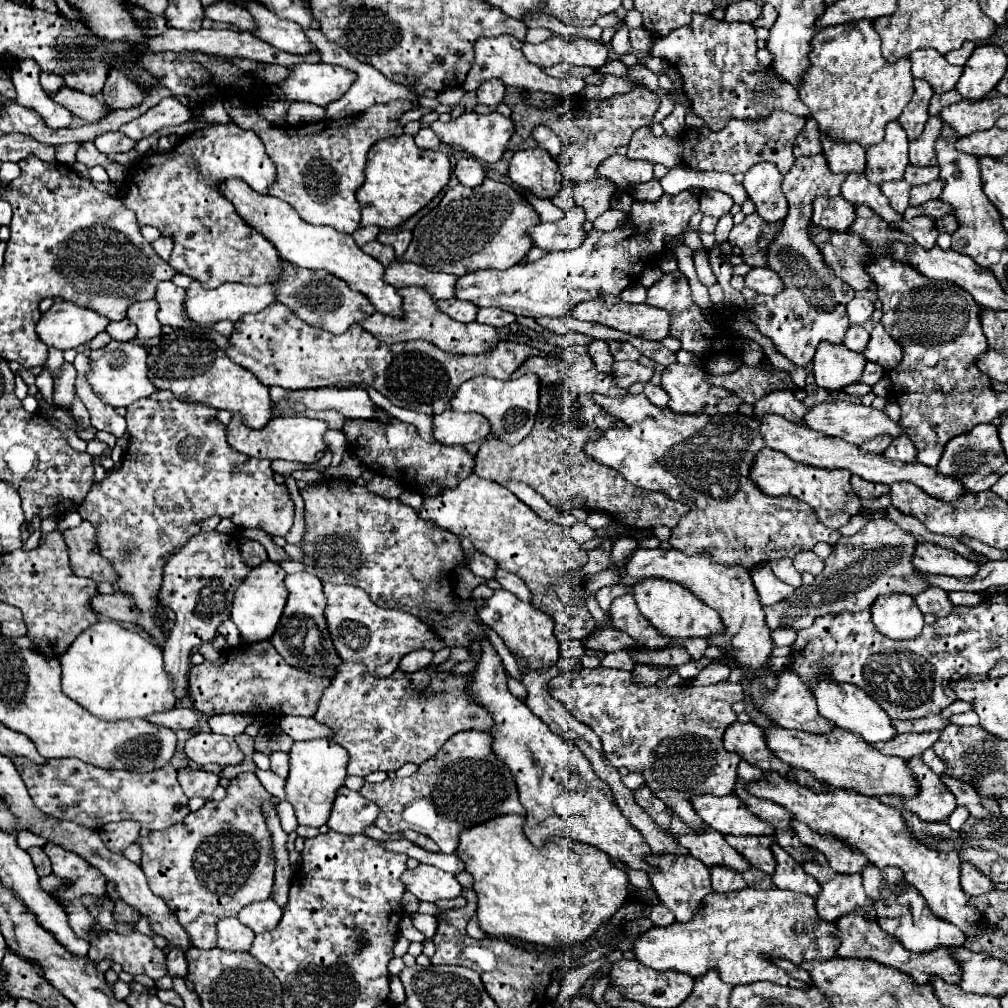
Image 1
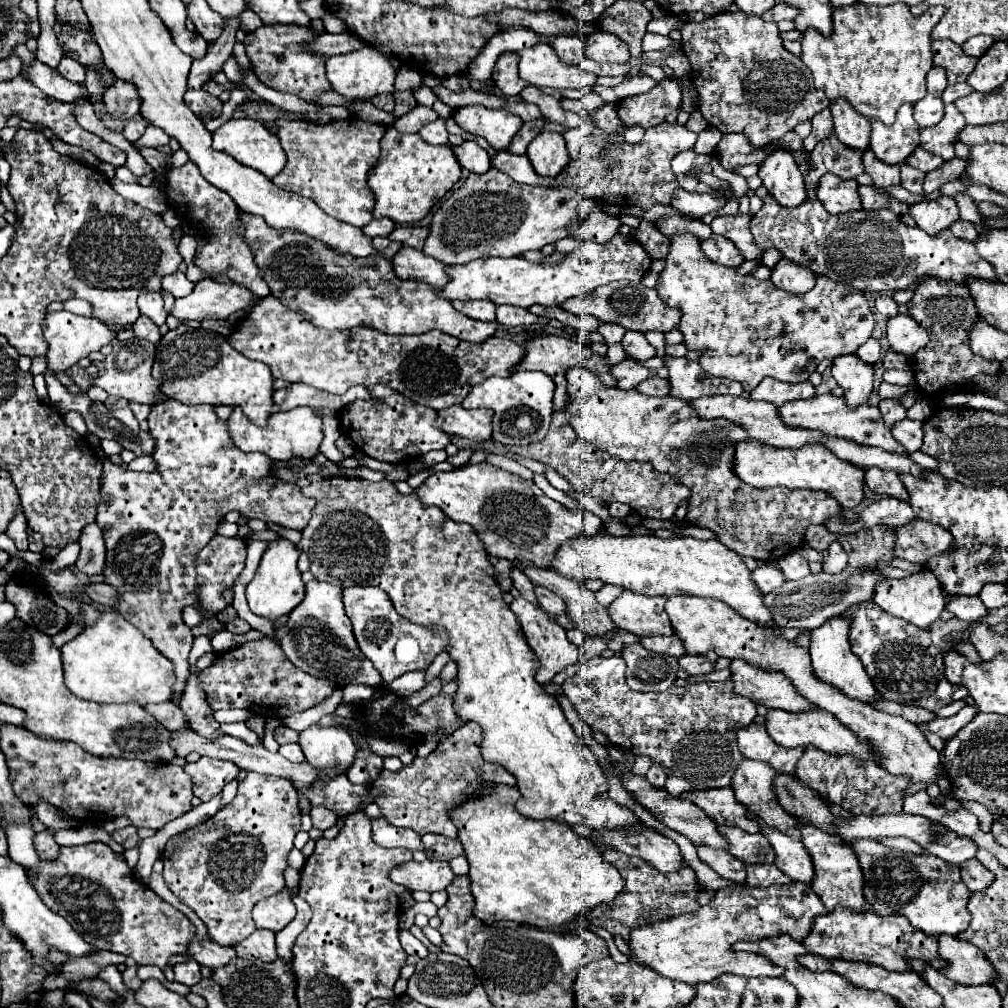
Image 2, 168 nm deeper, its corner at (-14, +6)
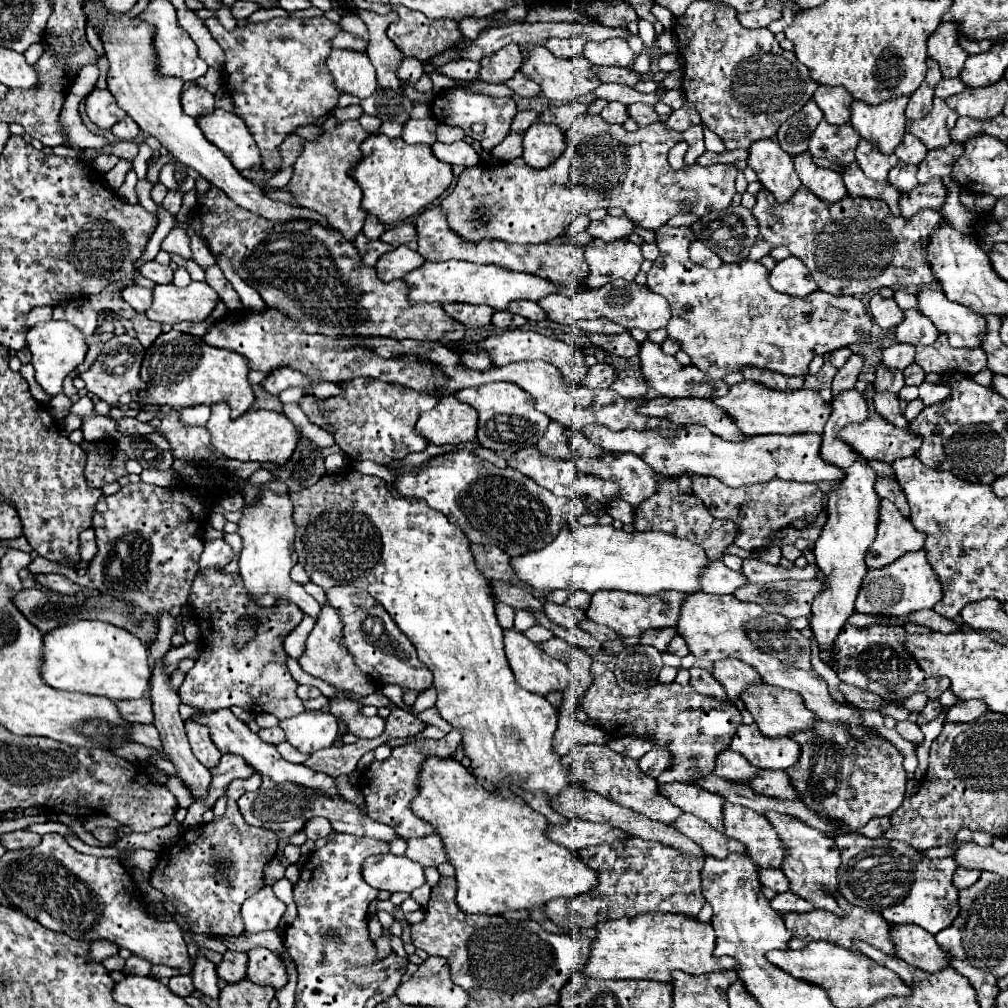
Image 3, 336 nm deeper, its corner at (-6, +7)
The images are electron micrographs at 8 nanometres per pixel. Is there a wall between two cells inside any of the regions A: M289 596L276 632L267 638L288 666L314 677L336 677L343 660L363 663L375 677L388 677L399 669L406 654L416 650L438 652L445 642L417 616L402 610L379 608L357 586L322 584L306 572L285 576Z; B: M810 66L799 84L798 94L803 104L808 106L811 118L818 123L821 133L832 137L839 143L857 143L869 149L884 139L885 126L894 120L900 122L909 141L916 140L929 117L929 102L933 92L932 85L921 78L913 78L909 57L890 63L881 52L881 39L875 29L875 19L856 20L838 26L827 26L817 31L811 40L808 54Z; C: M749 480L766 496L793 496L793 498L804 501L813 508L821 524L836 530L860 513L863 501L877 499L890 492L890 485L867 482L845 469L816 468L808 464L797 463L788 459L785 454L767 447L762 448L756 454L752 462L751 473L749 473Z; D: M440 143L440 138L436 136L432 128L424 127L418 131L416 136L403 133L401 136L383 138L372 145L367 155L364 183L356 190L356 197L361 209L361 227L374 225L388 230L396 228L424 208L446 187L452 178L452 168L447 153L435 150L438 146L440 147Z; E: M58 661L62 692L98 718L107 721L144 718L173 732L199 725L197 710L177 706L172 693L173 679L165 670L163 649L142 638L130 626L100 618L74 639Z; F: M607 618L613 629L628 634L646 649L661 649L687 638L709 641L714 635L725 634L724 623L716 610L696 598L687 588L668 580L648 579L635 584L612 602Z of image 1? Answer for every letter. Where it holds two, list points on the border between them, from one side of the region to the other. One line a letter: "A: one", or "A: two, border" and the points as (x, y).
A: two, border (323, 584), (322, 591), (326, 601), (324, 614), (327, 630), (335, 651), (342, 660)
B: two, border (915, 78), (912, 81), (914, 88), (912, 97), (903, 107), (897, 119)
C: two, border (852, 475), (849, 478), (851, 488), (863, 500)
D: two, border (413, 136), (414, 142), (419, 147), (434, 149)
E: two, border (176, 706), (170, 710), (152, 712), (147, 718)
F: two, border (630, 590), (636, 607), (644, 618), (661, 635), (672, 642)

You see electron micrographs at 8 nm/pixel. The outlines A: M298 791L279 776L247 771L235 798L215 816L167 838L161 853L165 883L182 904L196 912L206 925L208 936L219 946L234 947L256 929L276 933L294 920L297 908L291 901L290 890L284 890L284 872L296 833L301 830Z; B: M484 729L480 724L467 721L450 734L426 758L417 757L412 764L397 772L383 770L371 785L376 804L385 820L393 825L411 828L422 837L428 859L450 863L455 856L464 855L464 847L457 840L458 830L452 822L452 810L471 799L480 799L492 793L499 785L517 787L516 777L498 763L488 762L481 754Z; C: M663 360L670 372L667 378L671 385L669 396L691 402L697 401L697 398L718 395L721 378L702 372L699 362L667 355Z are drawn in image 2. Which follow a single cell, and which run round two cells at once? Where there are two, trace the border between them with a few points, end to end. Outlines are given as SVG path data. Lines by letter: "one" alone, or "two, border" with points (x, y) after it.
A: two, border (283, 890), (264, 897), (253, 906), (251, 916), (256, 928)
B: two, border (421, 835), (432, 832), (456, 839)
C: one

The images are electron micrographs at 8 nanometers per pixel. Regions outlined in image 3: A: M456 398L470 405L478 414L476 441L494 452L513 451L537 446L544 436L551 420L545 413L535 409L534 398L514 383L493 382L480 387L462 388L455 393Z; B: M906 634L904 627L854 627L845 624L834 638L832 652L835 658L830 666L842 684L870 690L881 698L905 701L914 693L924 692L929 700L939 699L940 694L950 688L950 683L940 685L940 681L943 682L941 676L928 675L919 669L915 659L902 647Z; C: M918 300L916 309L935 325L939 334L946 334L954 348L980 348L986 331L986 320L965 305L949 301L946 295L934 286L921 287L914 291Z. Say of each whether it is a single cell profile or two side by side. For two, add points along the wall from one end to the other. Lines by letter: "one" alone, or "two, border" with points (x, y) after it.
A: one
B: one
C: one

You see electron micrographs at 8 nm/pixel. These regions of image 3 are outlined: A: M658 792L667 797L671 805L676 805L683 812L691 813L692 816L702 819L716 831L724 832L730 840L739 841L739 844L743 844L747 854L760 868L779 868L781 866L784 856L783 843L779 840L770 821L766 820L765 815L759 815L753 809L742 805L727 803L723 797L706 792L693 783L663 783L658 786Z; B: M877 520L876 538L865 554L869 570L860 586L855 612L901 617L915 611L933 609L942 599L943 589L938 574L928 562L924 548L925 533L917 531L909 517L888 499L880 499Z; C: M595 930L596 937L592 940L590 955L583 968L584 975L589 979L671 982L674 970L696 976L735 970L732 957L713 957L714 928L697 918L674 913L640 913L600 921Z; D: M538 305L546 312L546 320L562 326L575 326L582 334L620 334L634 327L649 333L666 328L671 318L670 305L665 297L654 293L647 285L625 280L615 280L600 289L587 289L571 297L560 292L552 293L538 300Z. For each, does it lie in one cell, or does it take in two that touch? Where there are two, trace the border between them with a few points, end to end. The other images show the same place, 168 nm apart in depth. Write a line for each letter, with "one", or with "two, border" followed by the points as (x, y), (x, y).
A: two, border (725, 802), (721, 809), (723, 831)
B: two, border (923, 548), (908, 551), (885, 567), (869, 570)
C: one
D: two, border (575, 326), (582, 319), (603, 316), (613, 322), (617, 322), (624, 329)

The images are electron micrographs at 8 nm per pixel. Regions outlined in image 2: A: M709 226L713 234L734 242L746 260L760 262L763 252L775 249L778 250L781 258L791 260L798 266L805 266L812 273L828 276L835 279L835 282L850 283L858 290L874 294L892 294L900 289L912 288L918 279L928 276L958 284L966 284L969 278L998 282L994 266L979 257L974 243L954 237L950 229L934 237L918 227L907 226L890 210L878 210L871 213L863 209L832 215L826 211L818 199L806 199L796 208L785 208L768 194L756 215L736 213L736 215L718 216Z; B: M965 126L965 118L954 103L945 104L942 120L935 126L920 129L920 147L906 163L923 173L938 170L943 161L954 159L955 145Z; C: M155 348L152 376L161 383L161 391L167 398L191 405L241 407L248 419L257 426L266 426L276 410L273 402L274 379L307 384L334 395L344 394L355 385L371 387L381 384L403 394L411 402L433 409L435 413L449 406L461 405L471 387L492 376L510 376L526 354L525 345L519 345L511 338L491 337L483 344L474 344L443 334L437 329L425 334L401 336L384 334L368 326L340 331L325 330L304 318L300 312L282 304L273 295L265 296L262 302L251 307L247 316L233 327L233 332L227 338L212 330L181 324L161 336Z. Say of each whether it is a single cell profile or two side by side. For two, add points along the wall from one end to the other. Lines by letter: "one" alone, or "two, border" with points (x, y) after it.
A: two, border (751, 215), (749, 230), (754, 244), (762, 252)
B: two, border (920, 147), (935, 153), (943, 160)
C: two, border (227, 338), (227, 341), (233, 347), (247, 357), (265, 363), (274, 378)

